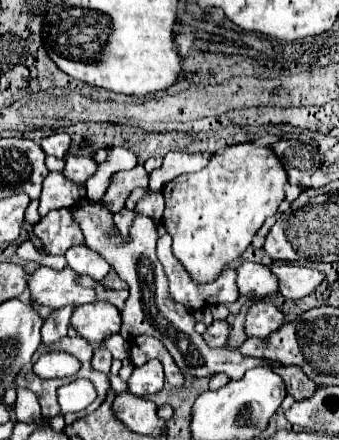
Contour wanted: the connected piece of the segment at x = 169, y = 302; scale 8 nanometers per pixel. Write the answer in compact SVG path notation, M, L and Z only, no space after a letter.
M82 199L78 223L80 223L80 229L82 229L84 239L86 239L86 245L90 249L94 249L96 253L100 253L116 269L120 279L124 279L130 287L130 297L126 299L126 305L122 311L122 329L120 329L122 337L126 337L126 335L158 337L164 343L164 347L170 351L170 355L174 357L176 365L186 375L192 375L192 377L204 377L204 375L214 375L214 373L222 371L230 379L238 379L252 367L268 365L270 369L274 369L282 377L282 381L286 385L286 393L290 393L296 401L310 397L310 393L314 393L314 389L318 389L318 385L314 381L310 381L310 377L306 377L306 373L302 373L302 369L298 369L296 365L292 365L292 367L274 365L268 359L246 357L240 351L228 349L228 347L210 349L202 341L202 335L198 335L194 331L194 325L196 325L194 315L184 305L178 305L168 293L166 273L164 273L164 269L156 257L156 239L158 239L160 221L156 223L156 219L146 219L146 217L140 217L140 214L136 213L130 235L122 237L122 233L114 229L112 213L102 203Z

